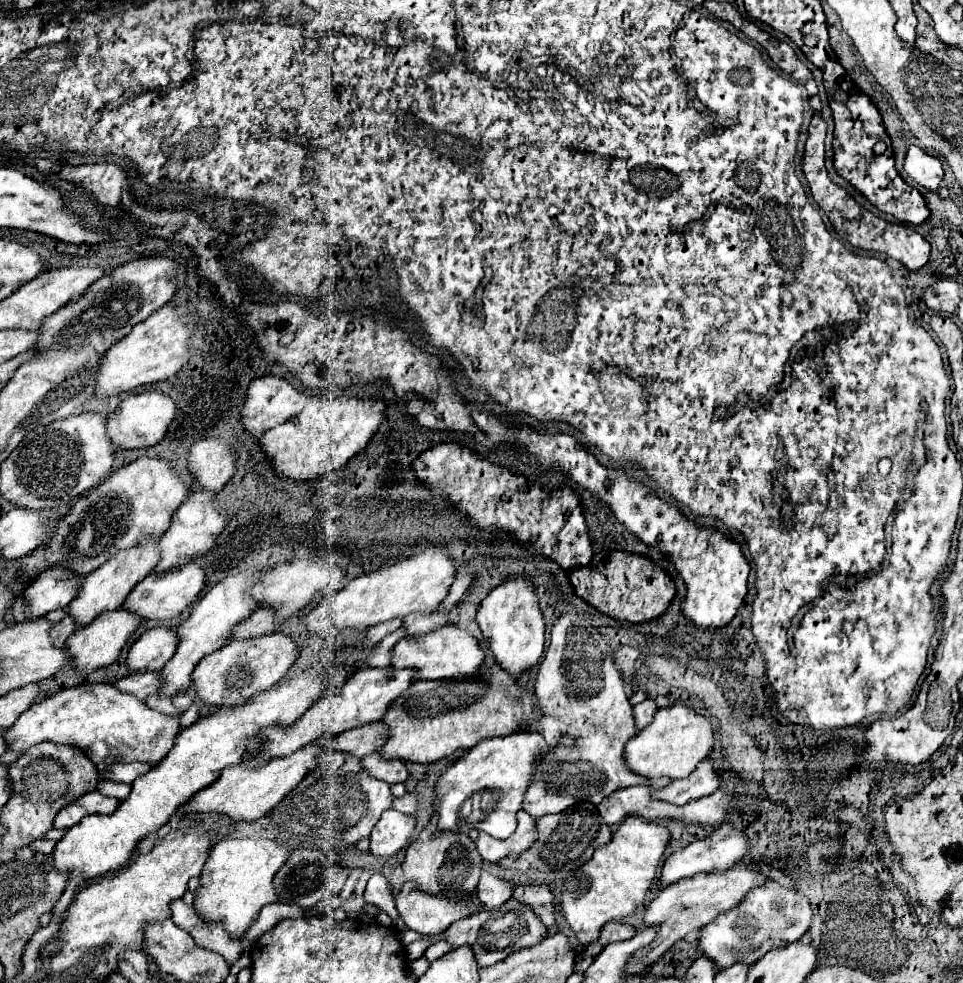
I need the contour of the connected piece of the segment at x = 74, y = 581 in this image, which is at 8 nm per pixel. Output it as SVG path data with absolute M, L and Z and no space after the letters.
M49 568L45 572L39 574L39 578L23 592L23 596L15 598L13 606L7 610L5 614L5 622L13 622L13 624L19 624L19 622L25 622L25 620L35 620L35 618L43 618L47 612L51 610L57 610L57 608L65 608L79 592L79 586L81 586L83 578L79 576L73 576L69 570L65 568Z

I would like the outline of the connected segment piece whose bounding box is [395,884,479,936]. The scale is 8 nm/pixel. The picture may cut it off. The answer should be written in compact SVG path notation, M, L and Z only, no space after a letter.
M403 884L401 892L395 896L395 906L405 926L421 936L437 936L453 922L467 918L471 912L479 910L477 900L475 906L467 910L467 906L455 906L455 902L447 902L447 898L431 898L431 894L419 894L415 886L407 886L407 892Z

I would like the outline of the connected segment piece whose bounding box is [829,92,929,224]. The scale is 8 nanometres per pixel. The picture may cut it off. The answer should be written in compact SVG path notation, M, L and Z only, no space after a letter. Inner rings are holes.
M849 92L849 100L845 104L829 100L835 120L835 138L833 138L833 164L841 178L845 178L855 190L859 190L877 210L885 214L893 214L901 222L921 224L929 216L929 208L919 194L919 190L911 188L895 170L891 138L885 132L881 114L877 112L875 104L863 92ZM877 142L885 142L887 150L877 156L873 146Z

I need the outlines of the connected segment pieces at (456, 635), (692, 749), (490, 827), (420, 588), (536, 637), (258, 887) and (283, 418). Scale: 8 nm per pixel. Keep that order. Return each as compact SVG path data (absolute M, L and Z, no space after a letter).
M443 626L435 632L421 634L415 638L401 638L393 648L391 666L395 668L413 668L417 670L417 680L445 680L445 678L467 678L475 674L475 670L483 664L483 650L479 648L477 640L457 628L457 626Z
M675 702L669 708L657 710L653 722L639 730L635 738L631 738L625 744L625 764L633 774L639 774L647 780L651 778L685 778L685 774L691 774L691 770L707 758L711 746L713 746L713 724L699 716L697 712L689 710L683 702Z
M515 732L503 738L485 738L463 754L437 780L429 814L437 812L437 832L469 834L471 828L483 830L493 838L507 838L515 832L515 814L521 806L531 768L537 754L549 750L537 732Z
M431 546L399 564L385 566L373 574L351 580L343 590L325 598L315 610L305 616L305 628L309 634L327 638L329 634L337 634L341 630L361 632L381 622L403 618L411 612L429 614L441 604L453 582L455 568L447 550L443 546Z
M515 578L503 582L503 586L497 586L487 594L487 598L481 602L477 612L477 624L483 632L483 636L489 640L489 648L495 656L495 662L507 670L511 676L521 676L531 666L535 666L543 654L543 614L537 604L537 596L533 592L533 586L525 578Z
M223 840L219 842L205 866L203 866L203 872L201 872L201 888L195 892L195 902L193 902L193 908L197 910L197 914L207 920L207 922L219 922L225 932L231 936L231 938L243 938L243 934L249 930L249 926L257 920L259 912L263 906L267 904L273 904L277 900L277 894L273 890L273 876L275 872L283 866L283 862L287 862L289 858L289 852L275 840Z
M263 376L263 378L253 380L247 388L247 400L241 410L241 424L249 432L251 438L257 438L263 444L263 448L275 462L275 470L283 478L303 482L303 480L315 480L329 470L341 468L351 456L355 456L359 450L363 450L369 444L371 436L377 432L383 410L385 410L383 402L361 400L361 398L327 400L327 398L307 396L307 394L291 388L291 384L283 378Z

